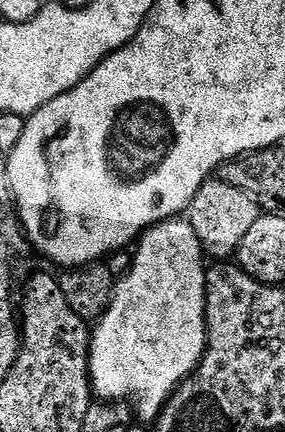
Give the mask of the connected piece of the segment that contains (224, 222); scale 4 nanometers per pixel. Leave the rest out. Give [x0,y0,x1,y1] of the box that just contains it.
[189,176,261,260]

